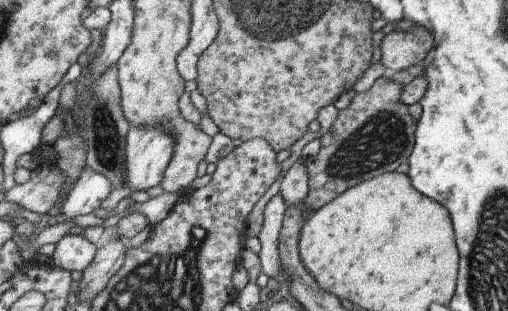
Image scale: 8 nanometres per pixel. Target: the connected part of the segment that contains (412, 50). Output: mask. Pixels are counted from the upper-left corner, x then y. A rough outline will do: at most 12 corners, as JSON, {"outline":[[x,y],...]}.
{"outline":[[420,27],[394,31],[381,42],[389,73],[420,63],[432,35]]}

